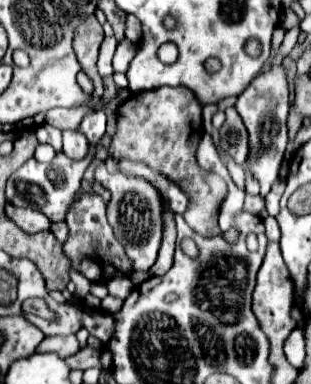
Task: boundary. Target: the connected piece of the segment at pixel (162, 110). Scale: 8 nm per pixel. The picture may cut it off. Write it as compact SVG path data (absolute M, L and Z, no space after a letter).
M179 85L179 87L157 87L151 91L143 91L143 93L133 93L117 107L117 131L111 137L111 147L109 147L105 163L107 163L109 173L117 173L117 171L121 171L119 161L125 161L125 159L141 161L147 167L151 167L155 173L177 183L177 187L181 187L183 193L187 193L187 197L189 197L187 223L193 229L201 229L201 233L205 237L215 237L219 233L217 217L219 217L221 201L227 195L227 185L225 185L225 189L201 189L201 169L195 161L195 149L199 143L199 137L201 137L201 103L197 101L197 97L191 89Z

